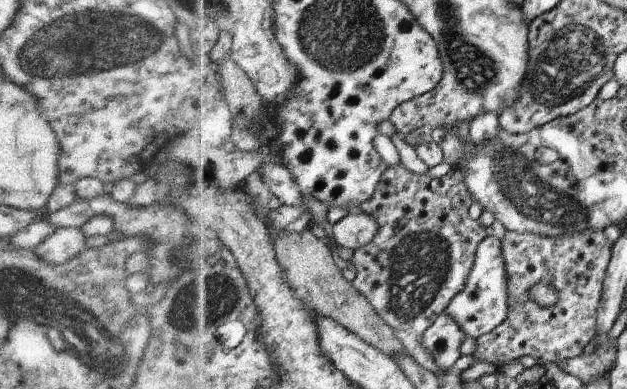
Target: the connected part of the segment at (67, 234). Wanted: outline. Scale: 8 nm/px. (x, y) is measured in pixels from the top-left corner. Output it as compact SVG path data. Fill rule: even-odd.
M58 227L54 234L47 236L33 251L48 264L64 264L85 250L86 239L80 227Z

